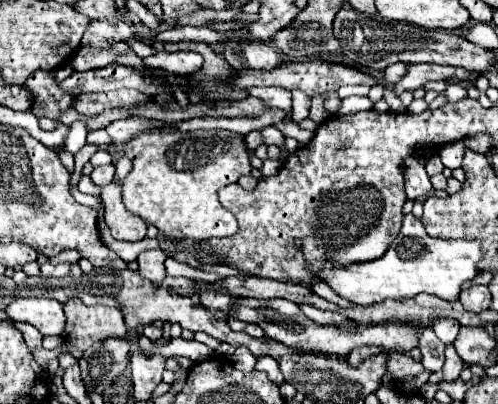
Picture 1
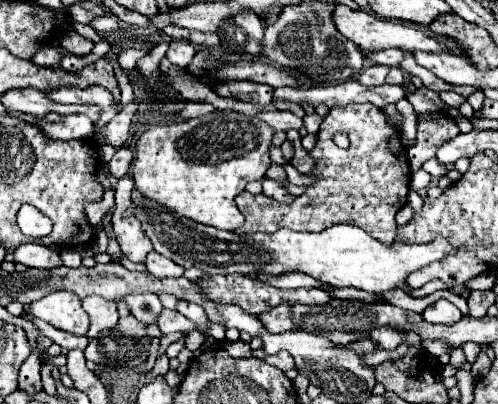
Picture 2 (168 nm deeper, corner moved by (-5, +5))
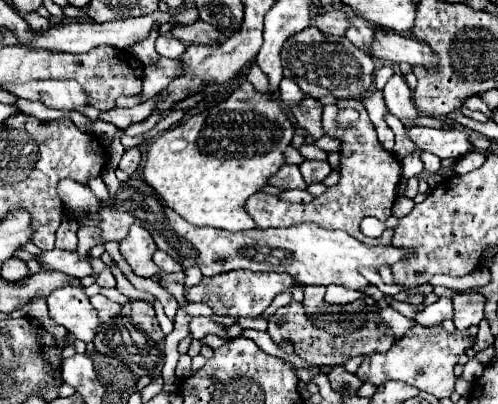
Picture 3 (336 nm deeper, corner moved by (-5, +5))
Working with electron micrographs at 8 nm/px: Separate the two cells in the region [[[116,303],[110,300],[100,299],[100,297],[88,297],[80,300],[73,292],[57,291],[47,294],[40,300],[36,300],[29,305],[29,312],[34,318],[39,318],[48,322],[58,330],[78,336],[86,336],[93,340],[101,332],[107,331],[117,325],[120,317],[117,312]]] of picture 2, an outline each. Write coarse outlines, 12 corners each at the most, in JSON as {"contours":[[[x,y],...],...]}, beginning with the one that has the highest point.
{"contours":[[[57,291],[32,302],[34,318],[73,335],[90,325],[82,300]],[[100,297],[82,301],[90,325],[87,339],[117,325],[116,303]]]}

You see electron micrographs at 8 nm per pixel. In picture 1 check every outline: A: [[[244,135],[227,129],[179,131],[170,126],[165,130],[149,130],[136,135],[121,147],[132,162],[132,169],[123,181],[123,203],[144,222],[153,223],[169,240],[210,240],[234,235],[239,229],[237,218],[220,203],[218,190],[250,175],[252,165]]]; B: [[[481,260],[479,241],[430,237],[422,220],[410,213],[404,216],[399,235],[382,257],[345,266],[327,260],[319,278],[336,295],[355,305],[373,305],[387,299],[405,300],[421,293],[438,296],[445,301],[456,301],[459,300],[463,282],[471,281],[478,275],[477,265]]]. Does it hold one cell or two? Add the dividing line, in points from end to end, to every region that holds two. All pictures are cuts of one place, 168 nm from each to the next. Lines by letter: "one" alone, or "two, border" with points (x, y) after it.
A: one
B: one

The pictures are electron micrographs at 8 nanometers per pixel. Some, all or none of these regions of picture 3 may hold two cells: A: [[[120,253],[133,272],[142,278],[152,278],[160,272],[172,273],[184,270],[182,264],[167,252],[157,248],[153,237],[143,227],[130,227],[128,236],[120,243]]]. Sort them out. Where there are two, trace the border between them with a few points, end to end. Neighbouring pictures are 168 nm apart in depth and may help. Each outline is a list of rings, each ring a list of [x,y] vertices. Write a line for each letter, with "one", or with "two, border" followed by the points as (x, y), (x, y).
A: two, border (158, 249), (151, 259), (160, 271)

